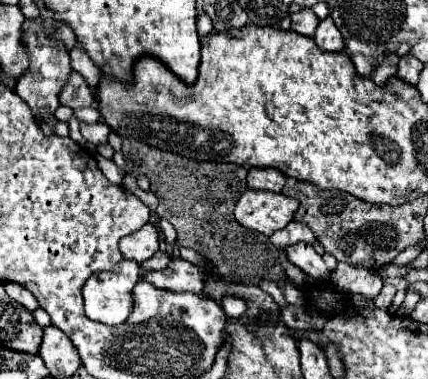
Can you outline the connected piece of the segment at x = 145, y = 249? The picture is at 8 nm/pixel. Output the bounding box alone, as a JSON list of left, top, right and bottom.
[119,224,159,264]

